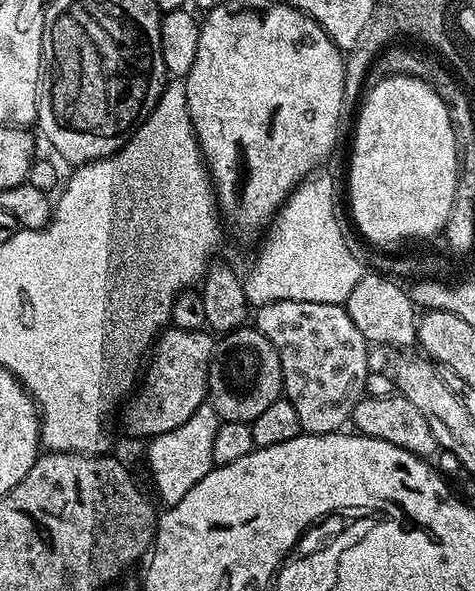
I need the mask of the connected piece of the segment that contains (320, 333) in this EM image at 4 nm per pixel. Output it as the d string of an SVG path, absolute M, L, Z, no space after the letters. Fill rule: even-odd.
M274 299L254 308L256 331L262 331L277 349L283 374L283 395L297 411L300 428L309 435L334 435L348 426L354 405L362 399L367 389L367 347L368 340L353 325L346 306L337 303L318 303L317 301L293 301Z

